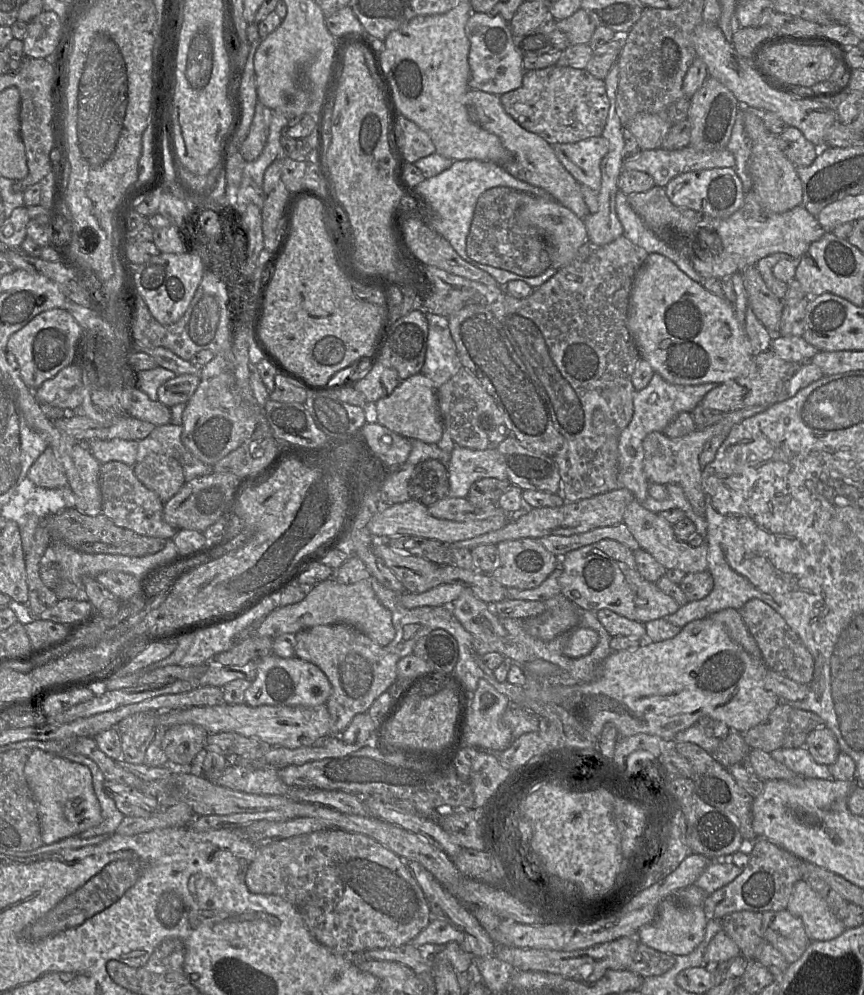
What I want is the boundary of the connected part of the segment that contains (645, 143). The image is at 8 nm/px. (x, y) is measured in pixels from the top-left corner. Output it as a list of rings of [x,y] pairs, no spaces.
[[[639,113],[624,127],[635,136],[641,150],[649,150],[661,148],[671,126],[655,114]]]

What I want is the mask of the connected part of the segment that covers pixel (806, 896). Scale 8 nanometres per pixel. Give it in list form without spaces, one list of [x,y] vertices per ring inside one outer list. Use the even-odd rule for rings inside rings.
[[[803,879],[795,883],[787,910],[802,920],[810,941],[832,940],[846,929],[830,911],[826,899]]]

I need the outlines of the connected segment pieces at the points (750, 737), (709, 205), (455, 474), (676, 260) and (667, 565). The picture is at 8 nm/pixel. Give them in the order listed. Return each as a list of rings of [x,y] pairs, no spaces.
[[[780,701],[762,723],[743,733],[746,744],[767,753],[781,748],[792,709],[787,702]]]
[[[711,168],[679,174],[664,187],[673,205],[715,218],[727,218],[743,206],[742,182],[733,168]]]
[[[455,445],[447,466],[451,498],[467,498],[470,486],[483,478],[508,480],[497,449],[472,450]]]
[[[622,191],[616,194],[616,211],[623,226],[623,236],[633,244],[643,248],[646,252],[658,253],[671,260],[682,272],[693,281],[701,283],[702,276],[693,268],[691,261],[681,257],[679,253],[659,239],[632,209],[628,195]]]
[[[636,499],[626,507],[623,523],[627,526],[640,548],[652,555],[666,570],[677,569],[686,574],[707,570],[708,545],[704,542],[699,547],[692,547],[687,542],[677,540],[673,525],[660,517],[659,514],[642,507]]]

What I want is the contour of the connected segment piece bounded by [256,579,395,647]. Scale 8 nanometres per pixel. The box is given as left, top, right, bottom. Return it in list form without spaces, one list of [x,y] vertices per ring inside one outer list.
[[[335,579],[316,584],[299,603],[274,609],[259,623],[256,635],[274,639],[281,634],[296,634],[314,626],[338,623],[356,628],[381,647],[395,637],[391,612],[380,603],[369,581],[340,584]]]

